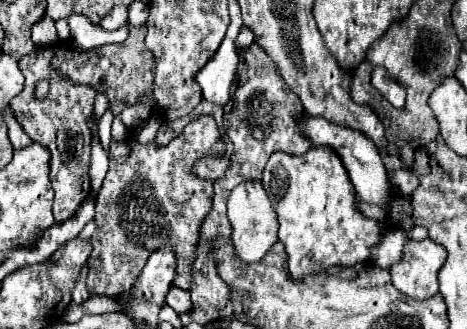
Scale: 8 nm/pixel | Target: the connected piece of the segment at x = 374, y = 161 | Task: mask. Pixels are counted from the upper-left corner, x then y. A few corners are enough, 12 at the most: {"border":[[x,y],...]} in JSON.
{"border":[[298,116],[312,146],[330,146],[362,200],[392,192],[368,136],[322,118]]}

